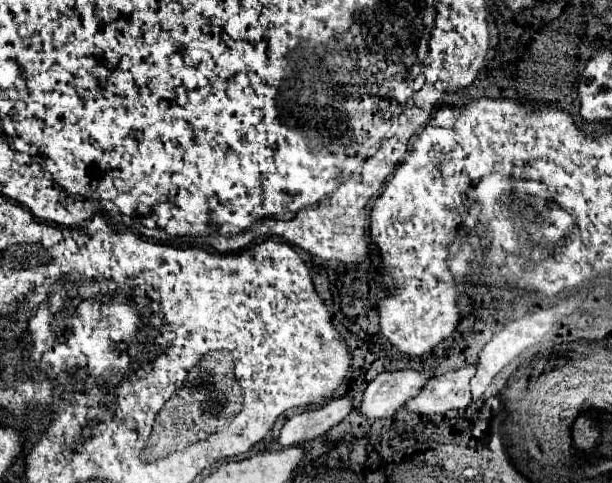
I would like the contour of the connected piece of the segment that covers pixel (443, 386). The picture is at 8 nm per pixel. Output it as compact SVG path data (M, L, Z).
M473 364L435 376L429 380L423 392L411 398L405 406L411 412L421 412L421 414L443 414L453 408L467 408L471 404L469 380L473 376L475 376Z

